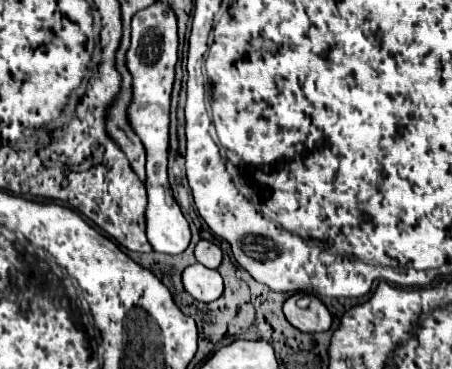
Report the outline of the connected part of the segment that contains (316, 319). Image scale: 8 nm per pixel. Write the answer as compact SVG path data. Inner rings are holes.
M293 295L285 301L283 313L293 327L297 327L299 331L305 331L305 333L327 331L331 327L331 315L317 297L311 297L311 303L307 309L301 309L301 307L297 307L297 297Z

